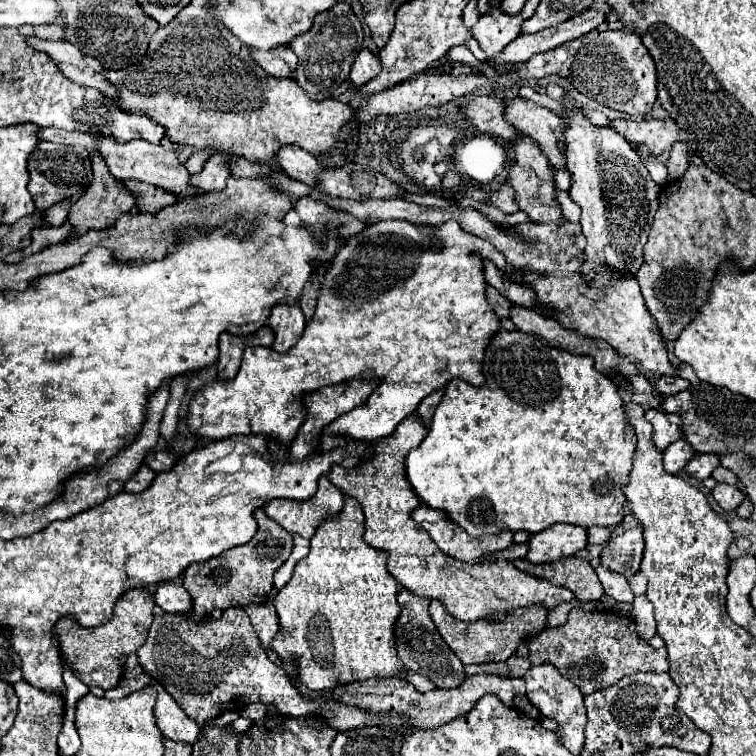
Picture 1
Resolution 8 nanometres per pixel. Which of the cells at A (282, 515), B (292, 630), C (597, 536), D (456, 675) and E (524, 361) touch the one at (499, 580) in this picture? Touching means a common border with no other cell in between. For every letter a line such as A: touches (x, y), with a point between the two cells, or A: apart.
A: touches (335, 485)
B: touches (372, 545)
C: apart
D: touches (414, 593)
E: touches (406, 470)

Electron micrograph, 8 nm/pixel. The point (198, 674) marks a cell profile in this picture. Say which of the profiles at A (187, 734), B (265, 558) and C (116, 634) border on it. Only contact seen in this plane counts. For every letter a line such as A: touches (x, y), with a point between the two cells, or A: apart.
A: touches (176, 702)
B: touches (190, 618)
C: touches (146, 636)

